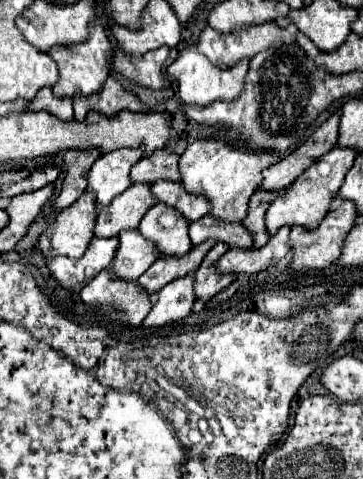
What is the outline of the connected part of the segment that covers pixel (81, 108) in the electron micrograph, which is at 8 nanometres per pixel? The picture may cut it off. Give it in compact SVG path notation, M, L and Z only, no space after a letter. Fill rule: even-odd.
M107 78L103 90L95 96L89 98L73 98L73 108L75 108L75 120L81 122L85 120L87 112L95 110L103 116L113 116L121 110L131 110L131 112L151 112L135 94L125 90L115 78Z

